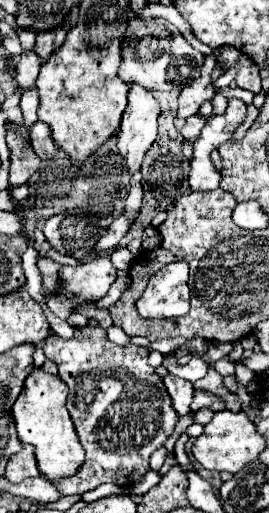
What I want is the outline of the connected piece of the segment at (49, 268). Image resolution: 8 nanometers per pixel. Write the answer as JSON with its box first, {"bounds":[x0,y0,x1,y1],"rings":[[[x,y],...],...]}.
{"bounds":[38,258,60,276],"rings":[[[40,258],[38,260],[38,268],[40,268],[40,272],[44,276],[56,276],[56,272],[60,270],[60,264],[54,262],[54,260],[50,260],[50,258]]]}

